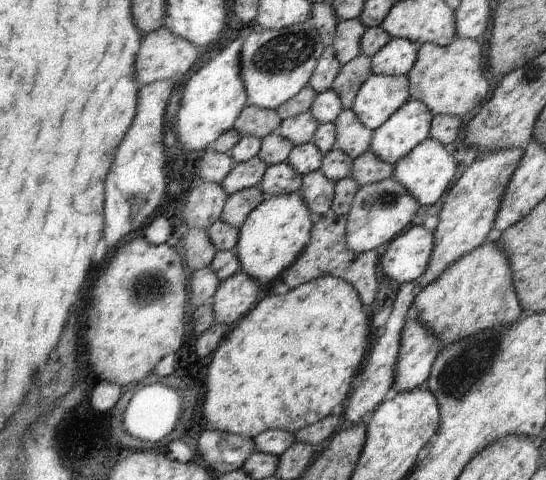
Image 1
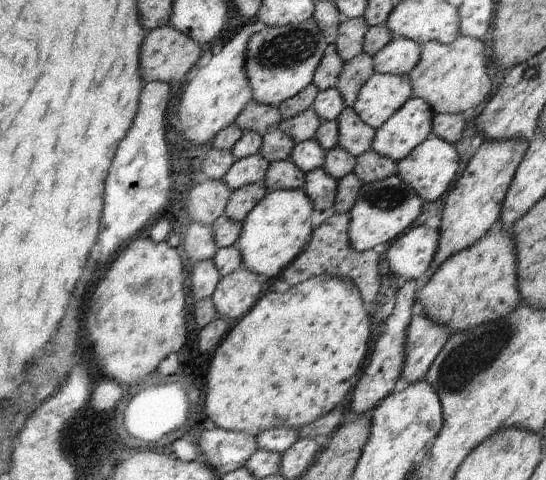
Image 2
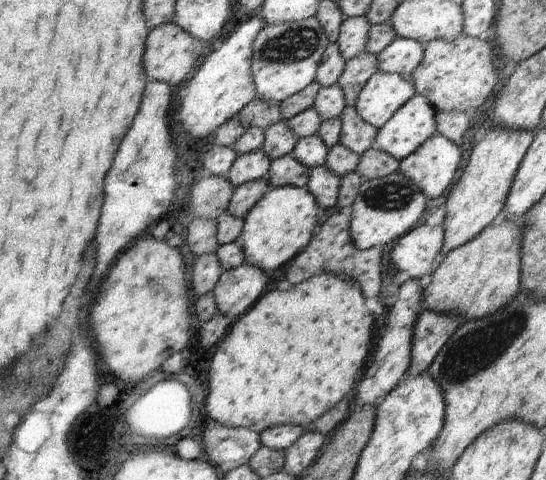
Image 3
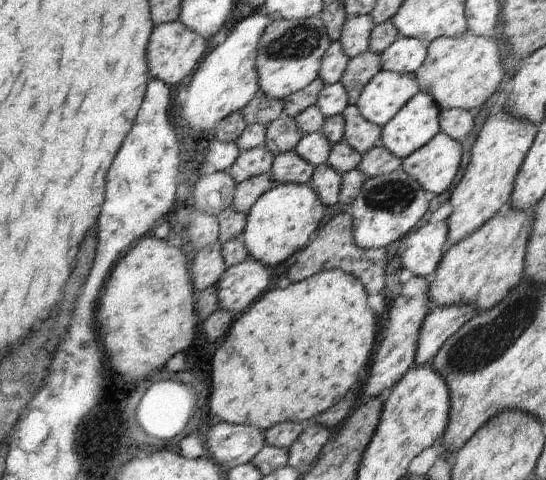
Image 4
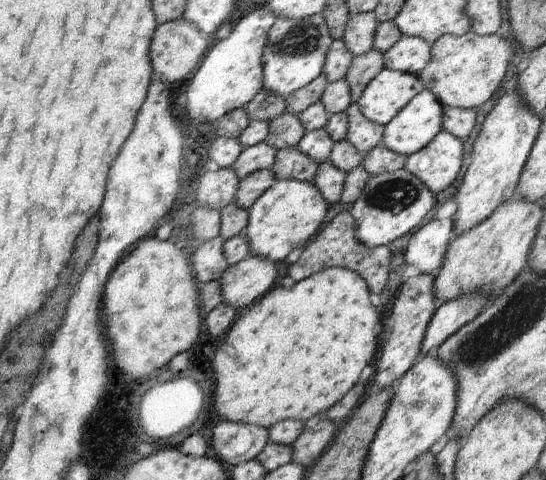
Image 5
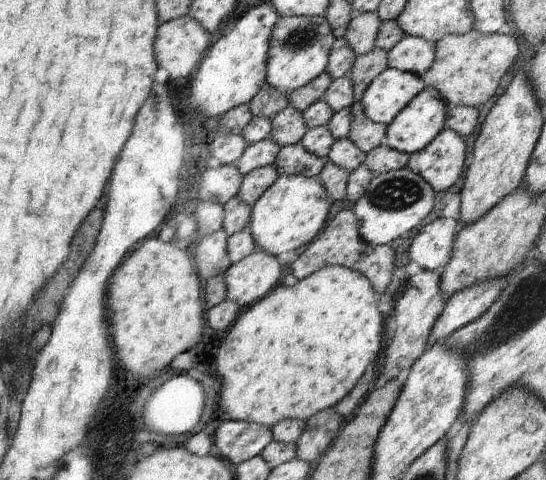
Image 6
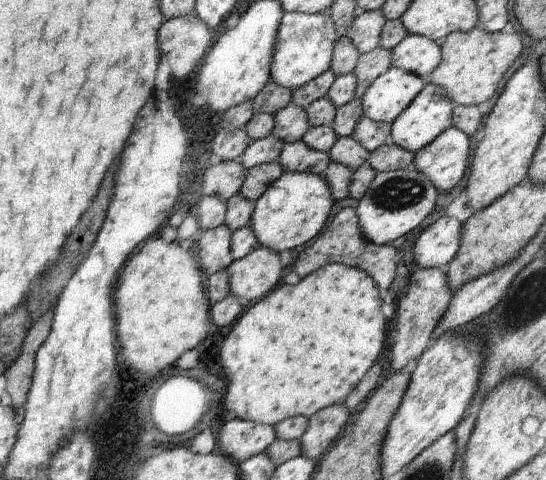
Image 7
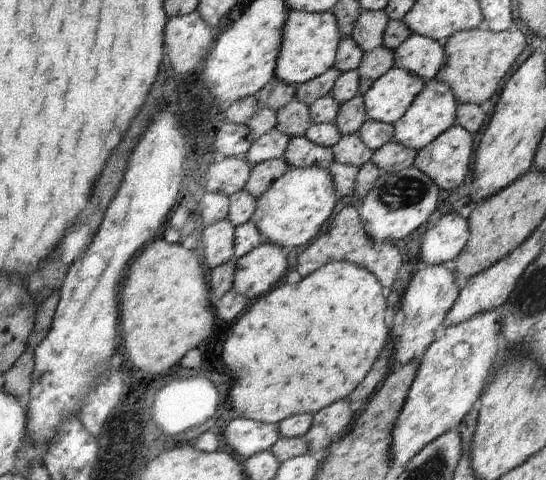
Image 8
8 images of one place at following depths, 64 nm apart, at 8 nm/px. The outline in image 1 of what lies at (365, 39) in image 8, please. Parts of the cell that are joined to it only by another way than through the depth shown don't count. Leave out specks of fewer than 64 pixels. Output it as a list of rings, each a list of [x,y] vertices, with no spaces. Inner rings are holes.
[[[360,19],[339,21],[333,36],[332,48],[341,65],[361,54],[361,38],[366,29]]]

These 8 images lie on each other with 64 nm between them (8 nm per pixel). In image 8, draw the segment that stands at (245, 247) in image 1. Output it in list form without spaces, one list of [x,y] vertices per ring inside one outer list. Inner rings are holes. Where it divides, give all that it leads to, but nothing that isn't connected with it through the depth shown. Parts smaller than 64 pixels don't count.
[[[289,167],[286,174],[276,179],[276,182],[257,198],[251,220],[266,243],[278,245],[284,250],[304,246],[318,236],[324,222],[332,216],[338,199],[329,171],[320,167]]]

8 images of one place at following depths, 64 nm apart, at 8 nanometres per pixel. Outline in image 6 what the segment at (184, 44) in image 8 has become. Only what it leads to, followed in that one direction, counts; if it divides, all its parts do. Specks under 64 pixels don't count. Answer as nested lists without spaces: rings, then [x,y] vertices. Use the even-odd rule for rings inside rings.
[[[188,16],[172,19],[162,23],[154,38],[154,54],[158,68],[164,68],[168,72],[170,80],[192,76],[197,70],[206,49],[212,44],[212,35],[199,22]]]

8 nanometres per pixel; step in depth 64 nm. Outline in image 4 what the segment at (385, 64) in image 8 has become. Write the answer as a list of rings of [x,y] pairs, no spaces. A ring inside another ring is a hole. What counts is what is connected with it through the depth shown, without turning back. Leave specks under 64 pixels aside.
[[[370,50],[351,58],[339,80],[346,89],[348,104],[355,105],[362,89],[382,70],[379,54]]]

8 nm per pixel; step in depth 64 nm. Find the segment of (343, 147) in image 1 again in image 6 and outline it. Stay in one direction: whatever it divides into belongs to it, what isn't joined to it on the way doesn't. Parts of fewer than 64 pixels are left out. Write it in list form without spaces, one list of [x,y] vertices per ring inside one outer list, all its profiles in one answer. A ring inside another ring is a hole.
[[[354,101],[350,108],[353,121],[348,138],[365,153],[369,153],[377,146],[384,144],[387,125],[372,122],[372,119],[364,114],[360,101]]]

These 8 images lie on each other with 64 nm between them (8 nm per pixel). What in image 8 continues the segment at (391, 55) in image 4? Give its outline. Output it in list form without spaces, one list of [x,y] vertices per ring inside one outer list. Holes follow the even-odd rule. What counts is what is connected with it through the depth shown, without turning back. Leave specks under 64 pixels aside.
[[[412,33],[394,51],[394,67],[430,81],[435,78],[439,68],[444,66],[443,50],[443,42]]]

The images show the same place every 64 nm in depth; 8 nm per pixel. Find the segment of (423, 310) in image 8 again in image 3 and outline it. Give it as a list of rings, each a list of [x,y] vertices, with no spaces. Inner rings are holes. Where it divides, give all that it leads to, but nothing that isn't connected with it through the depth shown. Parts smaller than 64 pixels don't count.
[[[408,279],[399,288],[398,299],[390,308],[390,312],[387,312],[386,326],[382,330],[382,336],[376,342],[372,364],[356,388],[356,402],[360,406],[376,406],[384,396],[397,387],[398,380],[405,376],[411,361],[411,336],[417,316],[420,314],[421,301],[423,301],[423,288],[419,285],[419,281]]]

